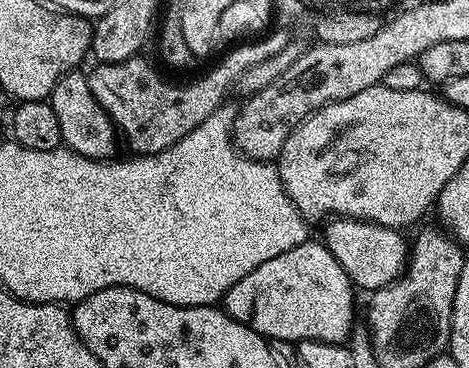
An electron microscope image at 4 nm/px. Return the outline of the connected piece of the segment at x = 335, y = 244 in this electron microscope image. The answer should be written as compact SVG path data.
M334 217L328 222L323 244L339 259L339 267L347 271L358 290L372 291L387 287L405 272L411 252L406 234L399 229L383 227L370 221L356 221L353 217Z

